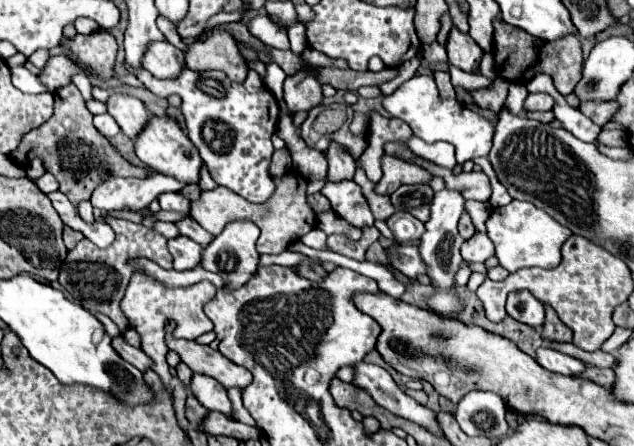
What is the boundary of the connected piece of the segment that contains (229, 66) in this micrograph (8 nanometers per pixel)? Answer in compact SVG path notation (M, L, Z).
M214 30L206 42L194 42L186 52L186 68L196 72L220 70L232 82L244 82L248 76L248 62L238 52L238 44L224 30Z

